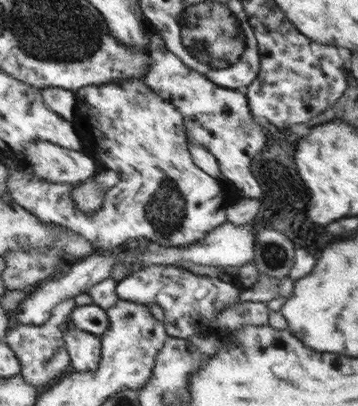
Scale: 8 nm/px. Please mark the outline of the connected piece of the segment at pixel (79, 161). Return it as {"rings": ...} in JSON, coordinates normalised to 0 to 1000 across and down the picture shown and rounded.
{"rings":[[[115,347],[75,360],[81,372],[64,394],[109,414],[109,438],[154,451],[215,453],[274,431],[274,406],[237,367],[218,372]]]}

